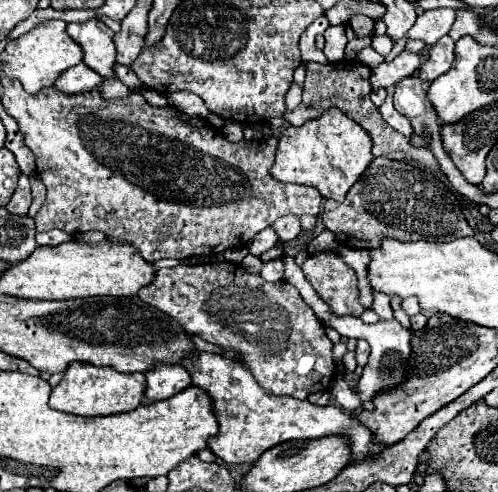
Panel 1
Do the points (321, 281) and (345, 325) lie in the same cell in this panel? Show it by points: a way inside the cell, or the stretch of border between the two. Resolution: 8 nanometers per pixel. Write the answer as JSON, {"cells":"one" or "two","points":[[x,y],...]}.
{"cells":"two","points":[[301,268],[308,284],[311,284],[315,289],[316,295],[319,295],[319,298],[331,309],[332,315],[360,317]]}

